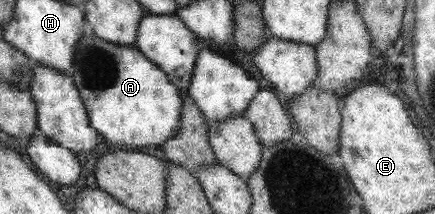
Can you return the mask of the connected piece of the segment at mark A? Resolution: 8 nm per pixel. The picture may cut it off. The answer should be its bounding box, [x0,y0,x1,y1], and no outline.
[70,33,182,150]

